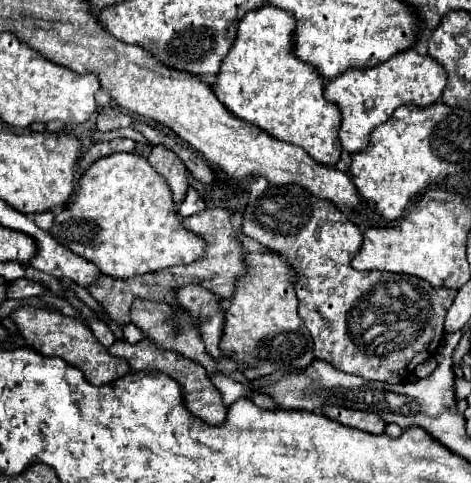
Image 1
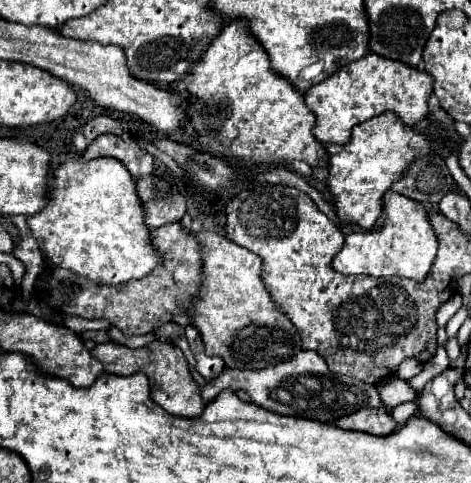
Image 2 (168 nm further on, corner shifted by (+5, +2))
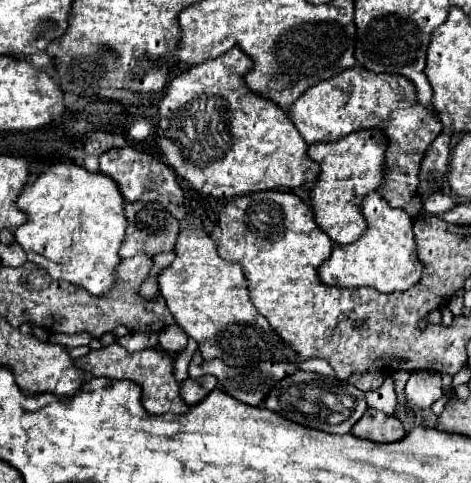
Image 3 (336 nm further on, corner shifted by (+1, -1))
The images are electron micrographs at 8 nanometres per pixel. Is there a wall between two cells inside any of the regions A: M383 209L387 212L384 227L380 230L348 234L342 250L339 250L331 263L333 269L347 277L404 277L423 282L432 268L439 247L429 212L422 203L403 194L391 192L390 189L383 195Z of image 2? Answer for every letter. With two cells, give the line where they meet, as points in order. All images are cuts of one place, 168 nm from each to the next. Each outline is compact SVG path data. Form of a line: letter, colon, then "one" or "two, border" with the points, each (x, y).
A: one

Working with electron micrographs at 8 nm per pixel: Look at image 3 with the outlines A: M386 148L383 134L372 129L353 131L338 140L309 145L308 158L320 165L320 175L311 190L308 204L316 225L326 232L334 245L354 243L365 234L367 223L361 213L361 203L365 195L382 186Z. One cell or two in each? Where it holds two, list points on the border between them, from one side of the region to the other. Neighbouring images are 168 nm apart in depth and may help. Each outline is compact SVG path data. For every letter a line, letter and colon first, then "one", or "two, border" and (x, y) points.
A: one

